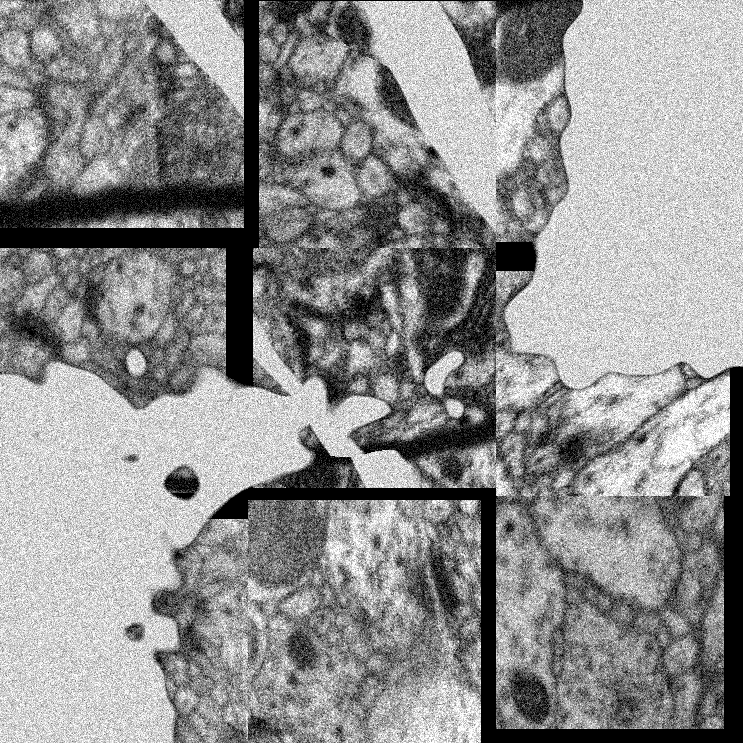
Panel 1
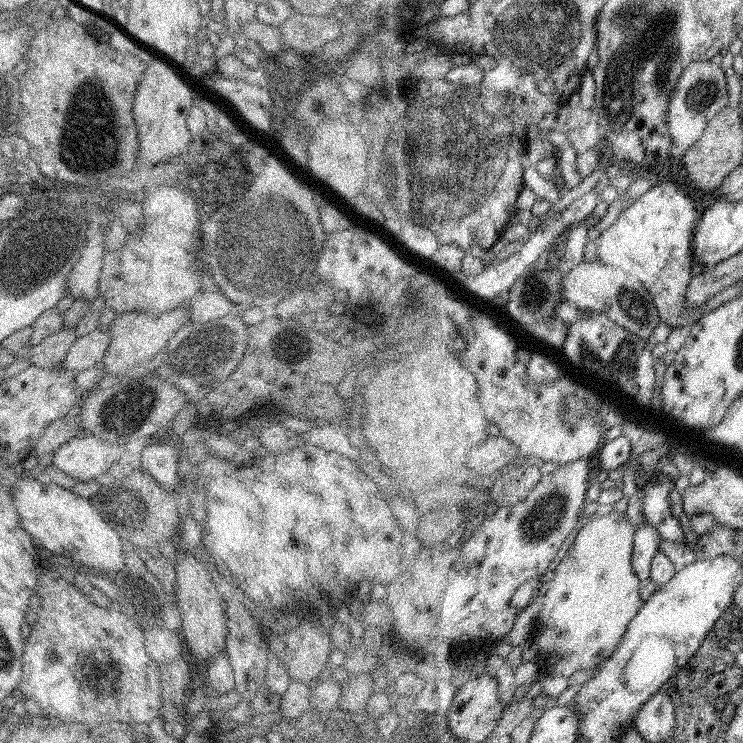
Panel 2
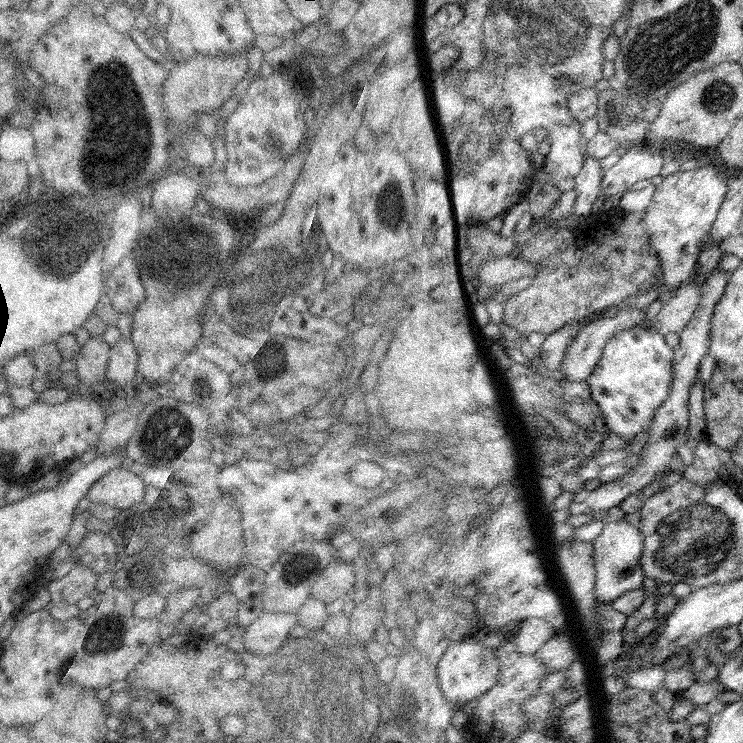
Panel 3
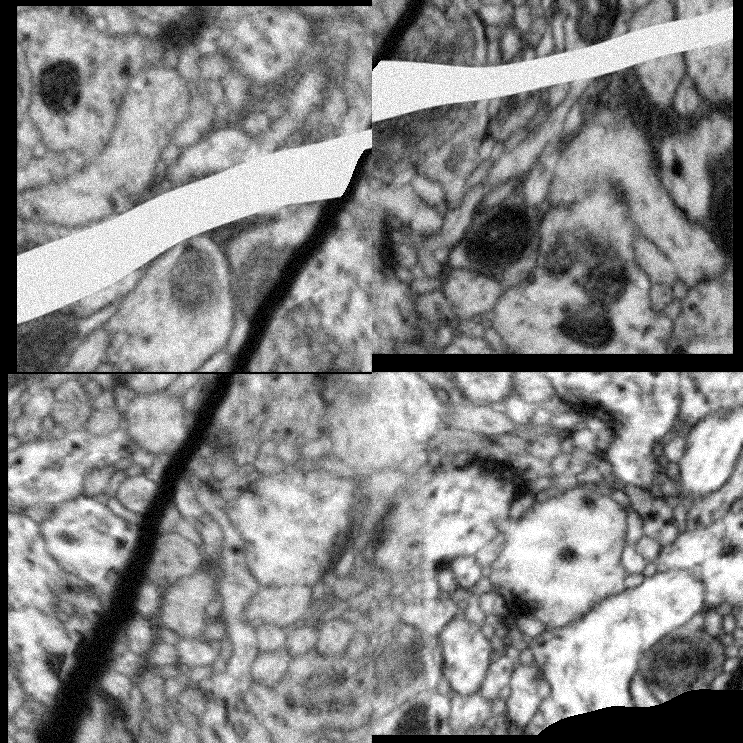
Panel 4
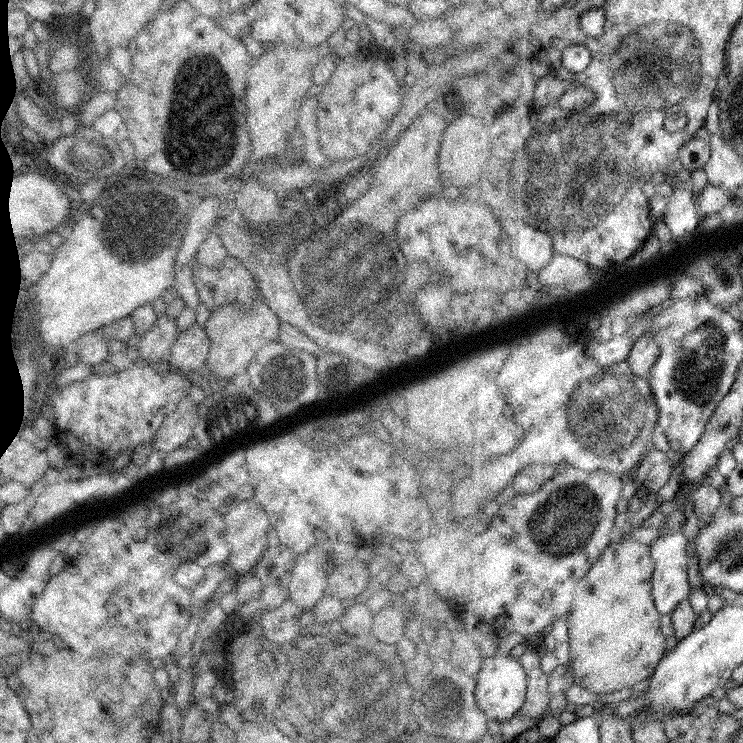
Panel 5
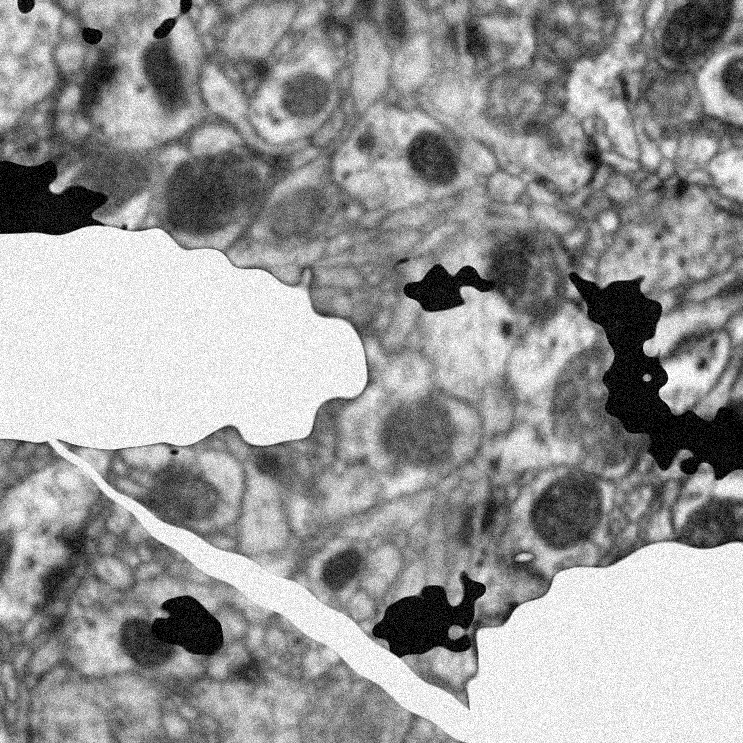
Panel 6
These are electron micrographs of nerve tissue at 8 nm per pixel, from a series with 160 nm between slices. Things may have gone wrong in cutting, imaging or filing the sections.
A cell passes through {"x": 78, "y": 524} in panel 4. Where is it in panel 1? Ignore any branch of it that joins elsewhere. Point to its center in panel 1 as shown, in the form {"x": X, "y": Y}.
{"x": 606, "y": 524}

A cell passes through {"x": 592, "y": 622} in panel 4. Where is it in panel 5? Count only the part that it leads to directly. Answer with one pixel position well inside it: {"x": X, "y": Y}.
{"x": 698, "y": 667}

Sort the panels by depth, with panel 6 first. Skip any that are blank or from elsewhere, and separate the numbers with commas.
6, 3, 5, 2, 1, 4

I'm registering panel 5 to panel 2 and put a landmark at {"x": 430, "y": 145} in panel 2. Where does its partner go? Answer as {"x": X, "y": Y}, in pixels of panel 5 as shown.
{"x": 549, "y": 164}

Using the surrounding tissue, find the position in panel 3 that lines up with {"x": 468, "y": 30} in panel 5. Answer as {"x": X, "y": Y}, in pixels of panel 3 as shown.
{"x": 370, "y": 39}

